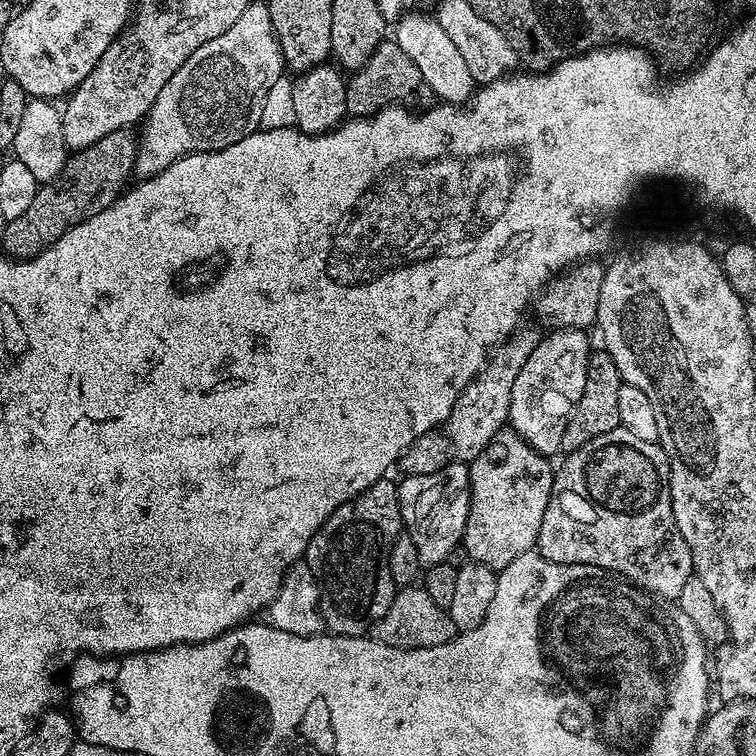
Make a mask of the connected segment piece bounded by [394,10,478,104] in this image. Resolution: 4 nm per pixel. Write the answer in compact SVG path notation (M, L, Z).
M413 10L402 19L395 21L394 39L402 51L408 55L410 62L418 66L422 78L426 78L431 95L436 95L437 101L446 104L466 104L472 99L478 85L466 66L466 58L462 58L458 46L446 35L446 30L436 20L435 15L423 16L420 10Z

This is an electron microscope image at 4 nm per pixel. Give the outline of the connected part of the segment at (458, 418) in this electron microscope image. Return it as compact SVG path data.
M521 326L491 353L490 359L478 375L460 392L454 410L442 425L442 431L452 443L452 456L460 462L470 462L486 450L486 446L508 424L510 390L514 390L514 378L518 370L526 366L526 358L538 346L542 332L536 328Z

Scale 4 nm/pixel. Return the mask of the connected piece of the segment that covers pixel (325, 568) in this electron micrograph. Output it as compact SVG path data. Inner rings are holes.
M392 478L374 482L365 492L338 506L310 538L306 562L320 587L320 613L329 633L365 635L394 602L398 585L390 574L390 546L405 531L396 485Z

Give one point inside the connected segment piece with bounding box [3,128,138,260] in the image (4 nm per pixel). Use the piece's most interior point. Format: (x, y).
(93, 177)

